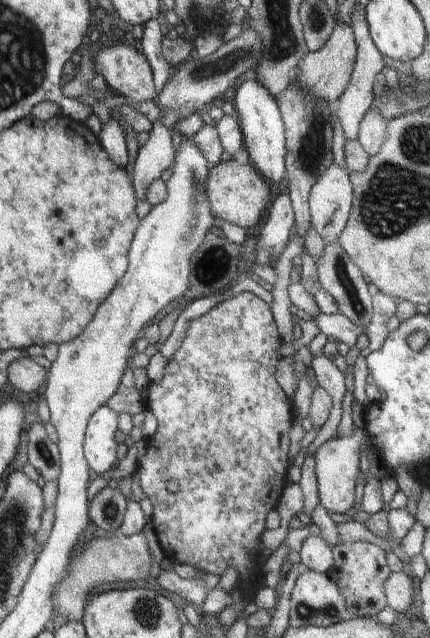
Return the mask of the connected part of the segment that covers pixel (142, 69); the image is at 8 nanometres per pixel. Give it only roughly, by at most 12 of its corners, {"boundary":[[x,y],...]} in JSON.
{"boundary":[[96,46],[93,70],[133,102],[155,101],[144,54]]}

